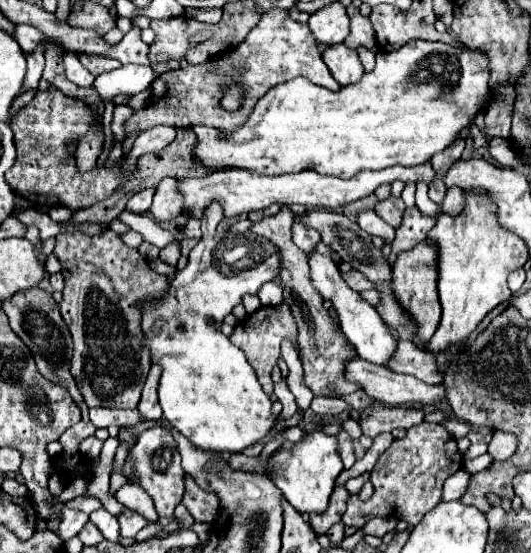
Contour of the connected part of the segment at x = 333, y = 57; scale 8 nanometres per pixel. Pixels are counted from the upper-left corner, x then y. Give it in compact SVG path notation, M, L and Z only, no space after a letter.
M343 43L327 47L323 51L323 61L325 61L325 65L331 71L331 75L335 77L335 81L341 87L357 83L365 73L357 53L353 49L349 49L349 47L345 47Z

